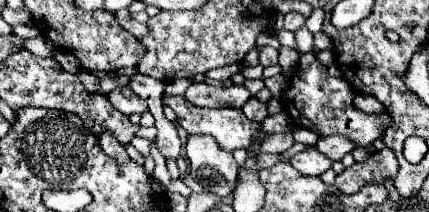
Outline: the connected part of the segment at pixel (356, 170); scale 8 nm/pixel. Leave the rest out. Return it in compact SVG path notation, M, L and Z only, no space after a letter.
M382 149L372 153L366 161L362 163L354 163L352 167L348 167L344 173L340 173L336 177L336 187L350 195L356 193L364 183L372 183L378 181L382 183L386 177L394 177L398 171L398 161L392 149Z

